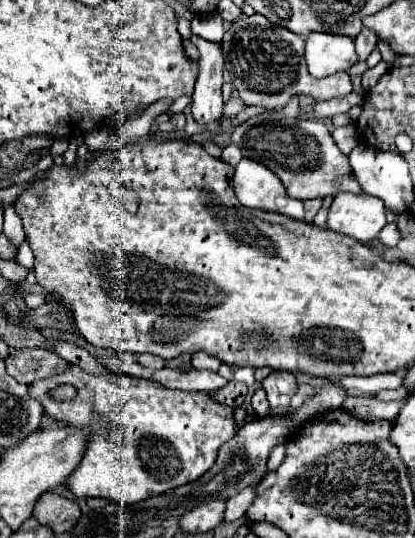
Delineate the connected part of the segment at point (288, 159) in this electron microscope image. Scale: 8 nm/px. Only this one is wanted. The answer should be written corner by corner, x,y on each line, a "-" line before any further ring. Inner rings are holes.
278,110
262,112
262,114
256,116
254,122
242,122
240,126
236,126
234,132
232,132
232,142
242,148
242,154
246,158
254,158
256,162
260,162
266,168
270,168
282,180
282,184
286,188
286,194
290,198
310,200
310,198
336,196
340,192
362,194
362,188
360,188
358,180
352,176
352,168
350,168
348,156
344,152
340,152
340,148
336,146
332,134
330,134
330,128
324,122
320,122
320,120
298,120
298,118
284,116

